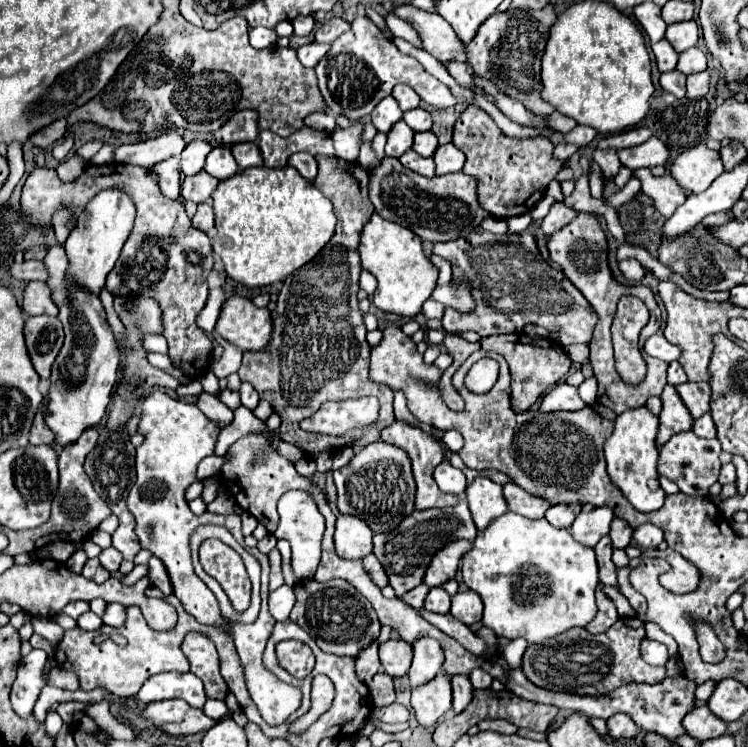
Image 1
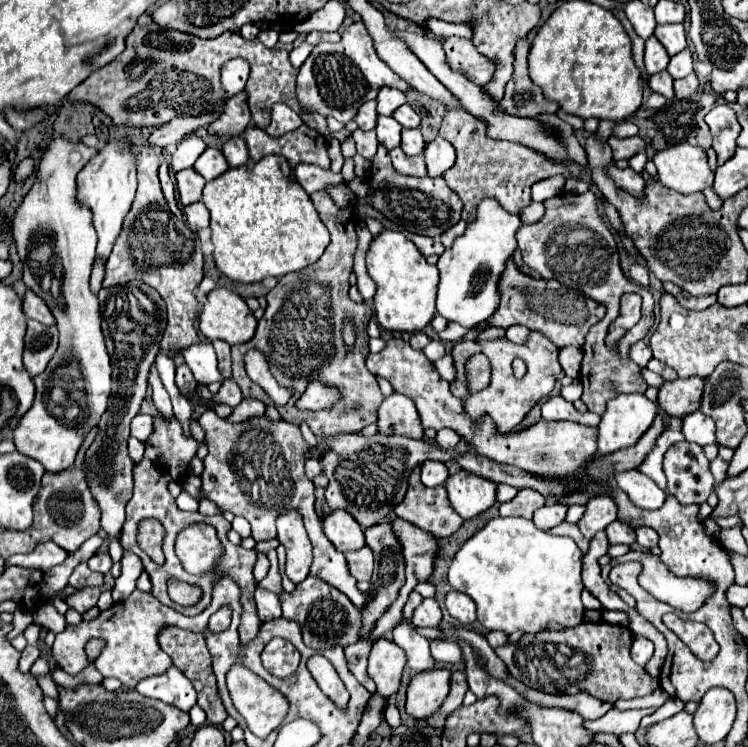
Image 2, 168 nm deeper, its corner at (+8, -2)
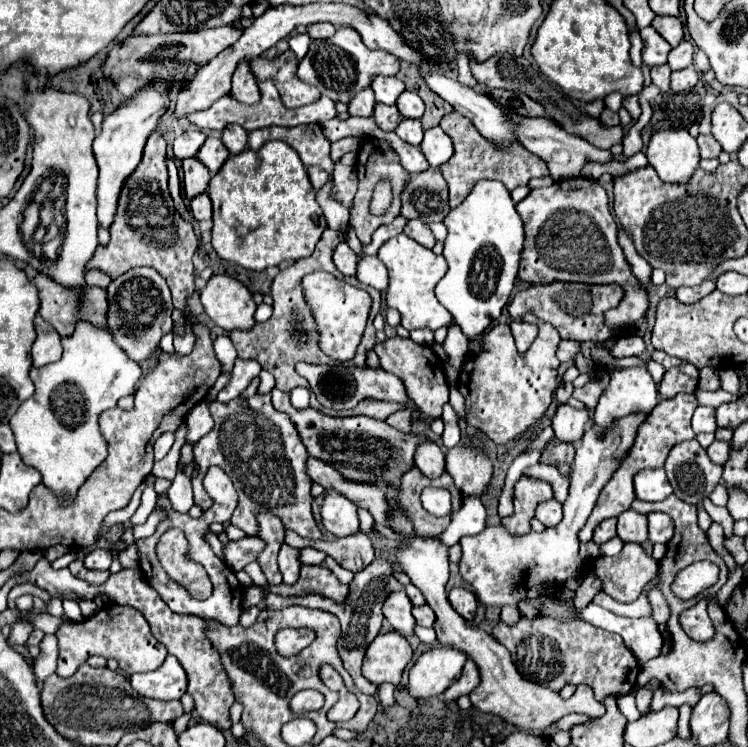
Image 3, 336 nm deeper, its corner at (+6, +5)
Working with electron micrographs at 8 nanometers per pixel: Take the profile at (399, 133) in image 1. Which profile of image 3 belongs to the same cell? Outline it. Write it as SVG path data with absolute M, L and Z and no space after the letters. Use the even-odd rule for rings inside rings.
M376 104L374 108L374 120L378 124L378 128L386 130L386 132L394 132L396 126L404 120L398 112L396 106L386 106L386 104Z

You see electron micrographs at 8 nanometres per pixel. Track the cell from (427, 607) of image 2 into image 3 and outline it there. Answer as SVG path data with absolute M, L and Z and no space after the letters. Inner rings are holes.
M428 604L414 606L414 608L412 608L412 614L414 614L418 626L432 626L434 620L436 620L436 616L434 616L434 612L432 612L432 608L430 608Z

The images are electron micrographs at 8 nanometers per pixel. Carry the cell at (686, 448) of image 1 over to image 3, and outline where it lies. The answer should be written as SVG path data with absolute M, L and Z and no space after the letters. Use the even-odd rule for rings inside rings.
M698 440L676 444L668 454L664 470L674 494L688 504L702 504L722 478L722 466L708 460Z

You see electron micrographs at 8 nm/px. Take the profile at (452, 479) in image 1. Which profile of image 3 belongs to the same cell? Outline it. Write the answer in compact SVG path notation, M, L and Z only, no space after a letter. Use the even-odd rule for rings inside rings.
M424 442L418 446L416 454L414 454L414 464L420 468L420 472L428 478L438 478L444 468L446 468L446 460L444 460L444 452L438 444L434 442Z

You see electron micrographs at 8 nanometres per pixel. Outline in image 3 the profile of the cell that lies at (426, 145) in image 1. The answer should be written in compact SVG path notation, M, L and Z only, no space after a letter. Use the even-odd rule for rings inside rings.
M402 120L400 126L396 128L396 134L398 134L404 142L410 142L410 144L418 146L418 144L422 142L424 130L422 130L420 120Z

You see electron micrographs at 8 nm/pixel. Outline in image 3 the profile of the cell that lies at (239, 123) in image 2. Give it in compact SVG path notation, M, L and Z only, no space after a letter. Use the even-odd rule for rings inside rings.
M244 62L238 66L238 70L234 72L232 78L232 90L230 90L232 98L244 104L258 104L260 100L260 88L256 78L250 72L250 66Z

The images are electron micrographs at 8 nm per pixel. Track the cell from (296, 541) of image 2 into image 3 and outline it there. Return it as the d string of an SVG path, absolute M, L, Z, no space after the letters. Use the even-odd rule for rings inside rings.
M310 546L300 548L300 562L302 564L320 564L324 558L326 558L326 554L316 548L310 548Z

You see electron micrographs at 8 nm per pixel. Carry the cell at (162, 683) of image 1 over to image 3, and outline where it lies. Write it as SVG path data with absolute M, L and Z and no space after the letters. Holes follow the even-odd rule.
M168 656L158 670L130 676L130 684L140 696L160 700L180 700L186 694L188 680L176 656Z

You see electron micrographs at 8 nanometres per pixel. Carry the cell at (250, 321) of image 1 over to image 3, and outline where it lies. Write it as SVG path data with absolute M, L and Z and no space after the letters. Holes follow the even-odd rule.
M212 276L200 292L202 306L210 320L226 332L248 330L256 324L256 304L244 284L230 276Z

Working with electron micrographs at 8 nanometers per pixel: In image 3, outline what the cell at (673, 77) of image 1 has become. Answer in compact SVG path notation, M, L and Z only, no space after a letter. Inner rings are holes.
M668 64L652 68L652 82L654 82L662 92L668 92L668 90L670 90L670 72L672 72L672 70L668 68Z

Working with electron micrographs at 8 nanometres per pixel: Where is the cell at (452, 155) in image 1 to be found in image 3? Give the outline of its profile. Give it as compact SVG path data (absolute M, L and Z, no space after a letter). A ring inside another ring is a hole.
M430 128L424 132L424 140L420 144L422 154L430 162L430 168L440 168L452 156L452 140L442 128Z

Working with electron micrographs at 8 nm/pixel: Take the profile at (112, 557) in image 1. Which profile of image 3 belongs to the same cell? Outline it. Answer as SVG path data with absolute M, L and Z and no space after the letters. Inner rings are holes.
M96 548L86 554L84 566L86 568L96 568L96 570L108 570L112 564L112 554L106 548Z

